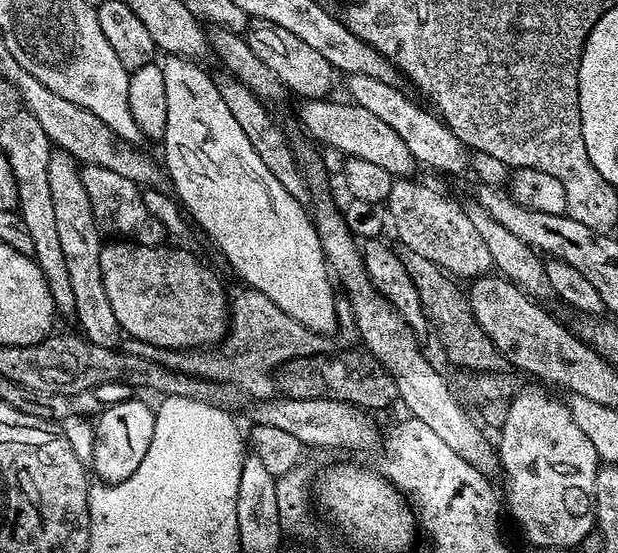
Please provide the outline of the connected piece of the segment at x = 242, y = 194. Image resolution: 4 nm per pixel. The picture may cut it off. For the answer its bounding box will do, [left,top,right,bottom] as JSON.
[160,57,339,336]

